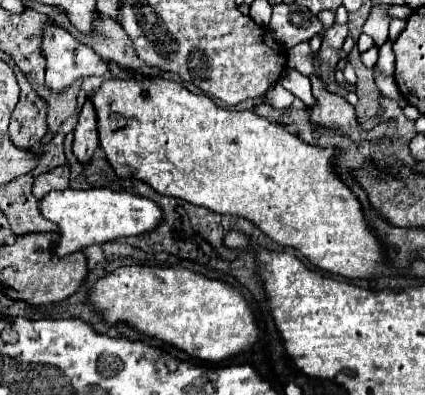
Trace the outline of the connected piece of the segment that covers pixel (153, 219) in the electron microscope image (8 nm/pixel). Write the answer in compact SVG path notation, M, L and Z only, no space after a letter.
M107 187L87 191L75 191L75 189L49 191L49 195L45 195L39 201L39 209L45 219L57 223L59 227L59 243L55 247L57 255L69 255L89 245L101 245L115 239L153 231L163 217L161 207L155 205L153 201L131 193L115 193Z

